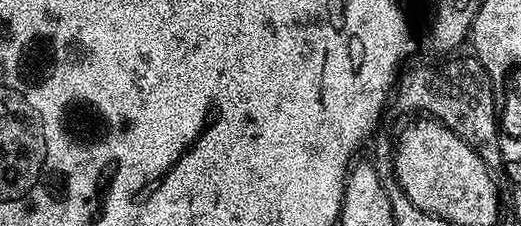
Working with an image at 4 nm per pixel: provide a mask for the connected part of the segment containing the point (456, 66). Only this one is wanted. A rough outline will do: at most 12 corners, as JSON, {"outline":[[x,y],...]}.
{"outline":[[474,56],[420,66],[394,100],[501,165],[498,100]]}

